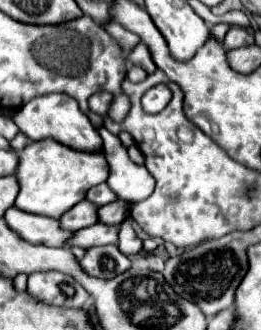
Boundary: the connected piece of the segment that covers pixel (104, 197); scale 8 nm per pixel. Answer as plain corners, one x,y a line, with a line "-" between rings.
101,183
101,185
95,185
95,187
91,187
89,189
89,193
87,193
87,199
89,201
95,201
95,205
107,205
107,203
113,203
115,199
117,199
117,195
109,189
109,185
107,183

